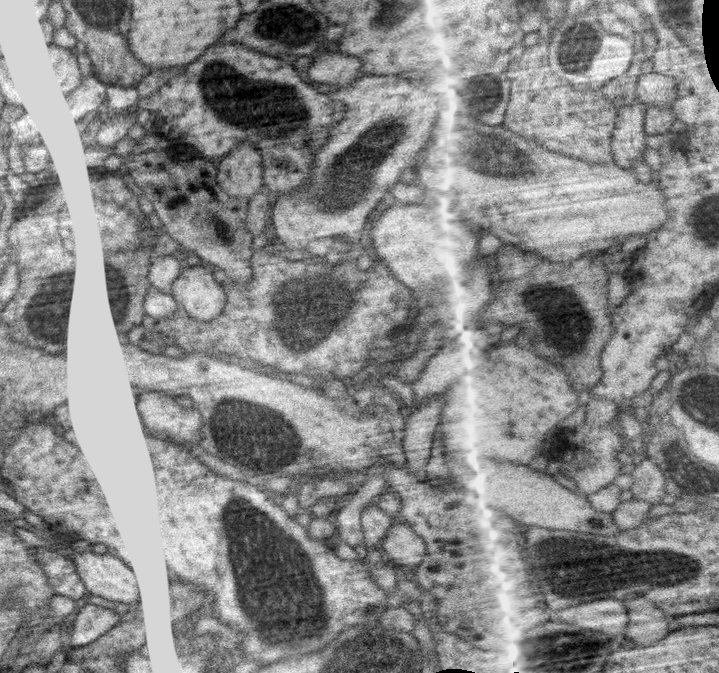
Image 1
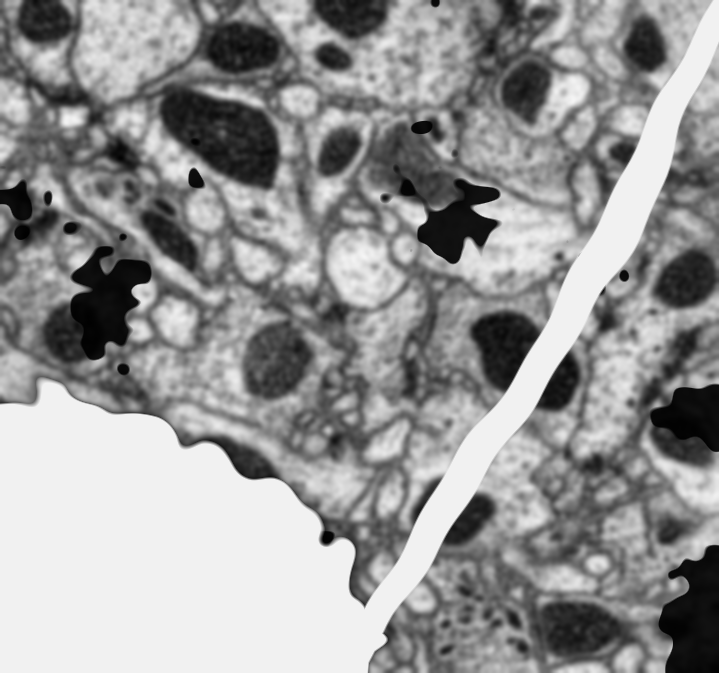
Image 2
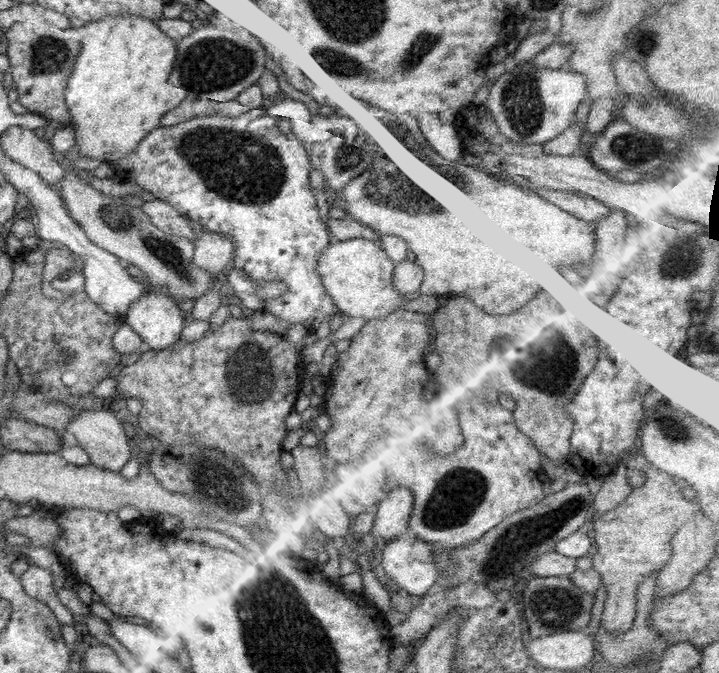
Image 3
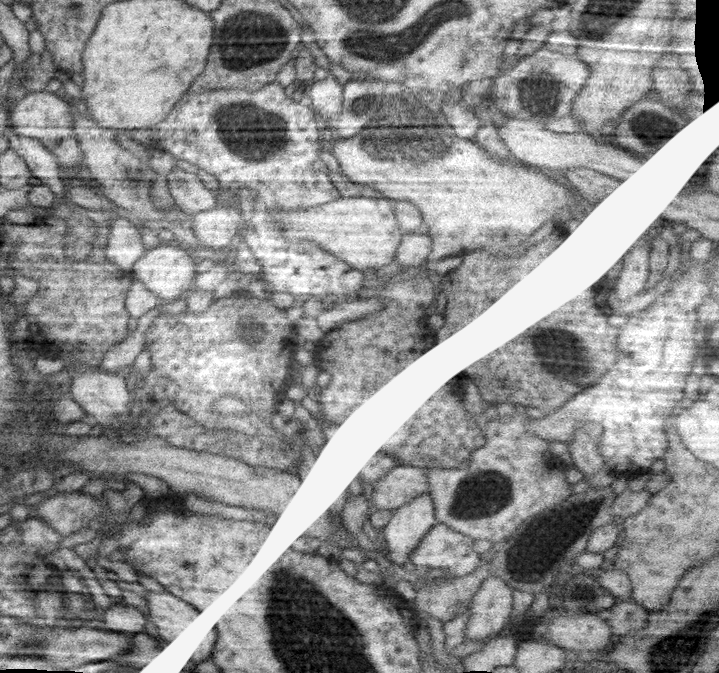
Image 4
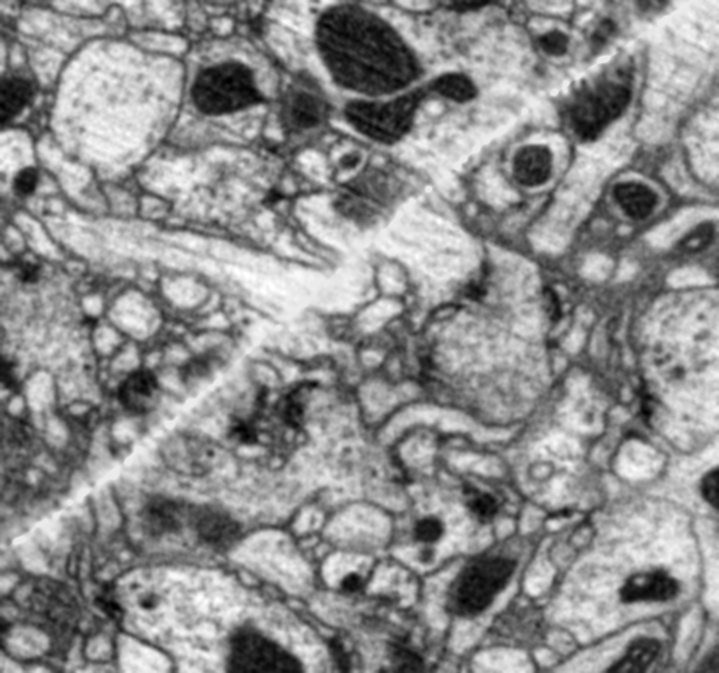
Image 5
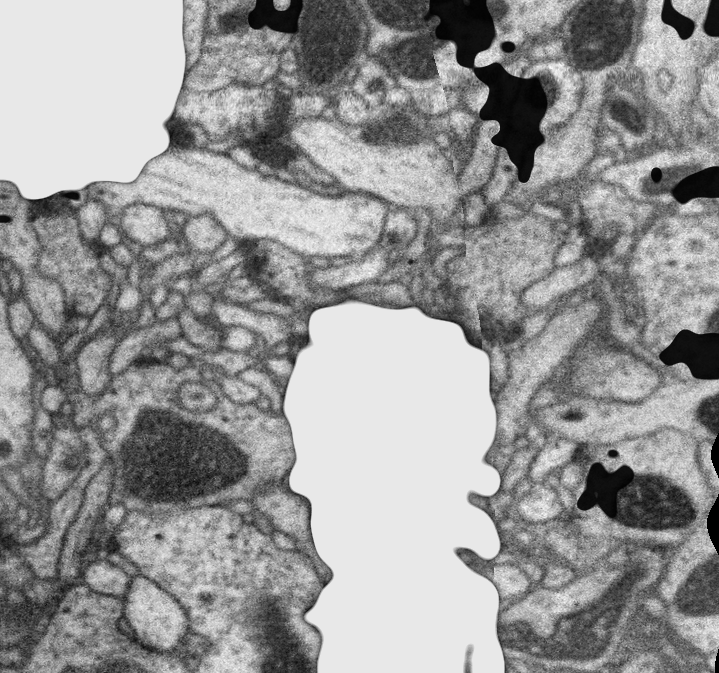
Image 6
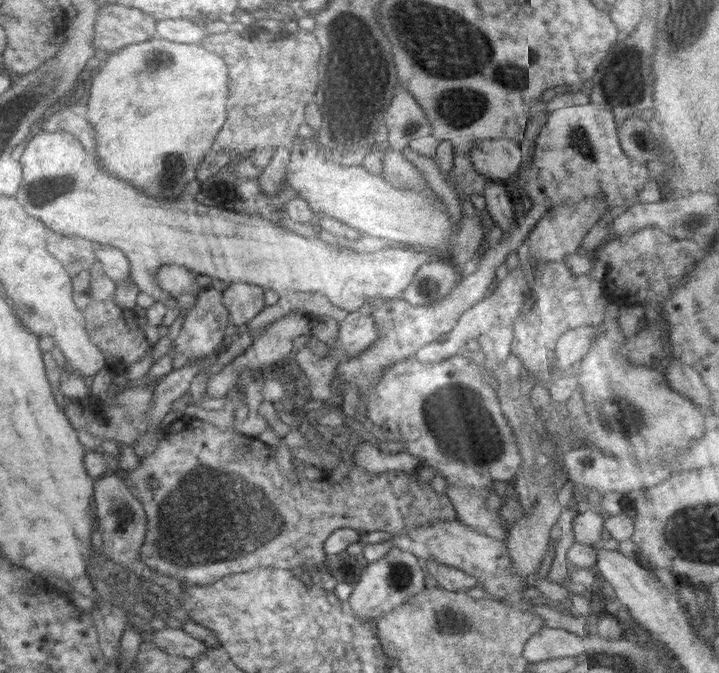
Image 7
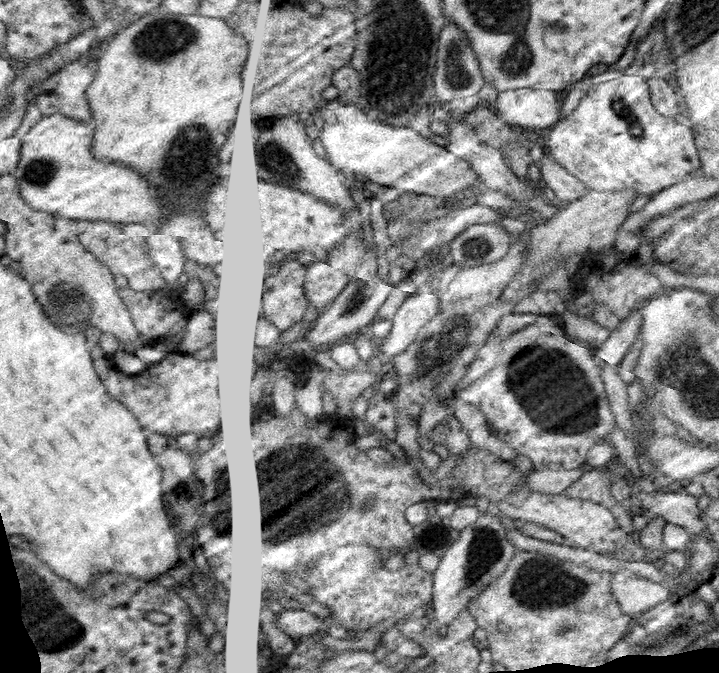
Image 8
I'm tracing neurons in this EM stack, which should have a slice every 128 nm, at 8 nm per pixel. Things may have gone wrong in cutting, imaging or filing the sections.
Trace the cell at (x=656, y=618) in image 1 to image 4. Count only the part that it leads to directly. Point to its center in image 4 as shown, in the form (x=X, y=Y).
(x=700, y=511)

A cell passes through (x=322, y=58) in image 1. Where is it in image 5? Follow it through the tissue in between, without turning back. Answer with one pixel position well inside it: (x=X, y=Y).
(x=310, y=163)

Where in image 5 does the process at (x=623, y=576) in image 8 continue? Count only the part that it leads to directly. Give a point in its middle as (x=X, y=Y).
(x=505, y=666)

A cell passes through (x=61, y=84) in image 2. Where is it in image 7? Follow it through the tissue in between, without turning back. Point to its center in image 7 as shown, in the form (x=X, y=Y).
(x=114, y=27)

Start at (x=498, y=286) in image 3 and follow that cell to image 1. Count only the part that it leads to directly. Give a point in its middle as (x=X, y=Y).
(x=555, y=208)

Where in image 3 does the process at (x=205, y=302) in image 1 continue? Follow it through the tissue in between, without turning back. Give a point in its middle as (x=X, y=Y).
(x=156, y=318)

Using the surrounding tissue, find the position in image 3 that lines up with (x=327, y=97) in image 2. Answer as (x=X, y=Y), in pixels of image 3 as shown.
(x=312, y=107)

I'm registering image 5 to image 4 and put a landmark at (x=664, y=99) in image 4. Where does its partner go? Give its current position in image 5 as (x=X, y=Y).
(x=654, y=171)

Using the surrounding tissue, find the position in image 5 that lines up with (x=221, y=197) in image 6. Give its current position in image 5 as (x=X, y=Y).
(x=202, y=268)

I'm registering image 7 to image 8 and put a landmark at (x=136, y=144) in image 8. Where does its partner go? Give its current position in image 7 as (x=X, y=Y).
(x=122, y=170)

